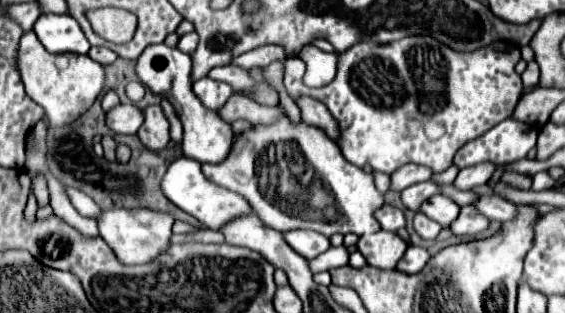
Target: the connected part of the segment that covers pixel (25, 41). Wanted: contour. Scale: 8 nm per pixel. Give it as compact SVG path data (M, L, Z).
M25 32L19 40L17 70L27 96L45 108L45 118L51 126L65 126L77 120L99 98L105 80L99 62L81 54L51 54L37 40L35 32Z

